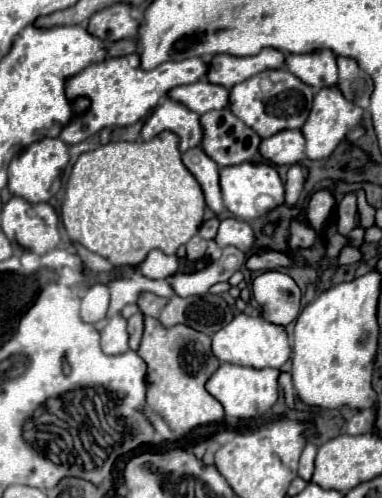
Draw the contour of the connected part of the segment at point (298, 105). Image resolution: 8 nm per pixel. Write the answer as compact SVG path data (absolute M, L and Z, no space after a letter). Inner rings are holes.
M264 70L246 82L230 88L230 110L246 126L254 128L260 138L268 138L284 128L300 130L310 114L314 88L296 78L290 70Z

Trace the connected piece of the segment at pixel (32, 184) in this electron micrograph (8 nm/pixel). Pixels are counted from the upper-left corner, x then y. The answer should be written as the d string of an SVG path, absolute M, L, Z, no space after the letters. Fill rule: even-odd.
M44 138L26 146L16 154L8 166L8 190L14 196L26 198L28 202L48 202L52 198L52 184L68 164L68 144L60 138Z

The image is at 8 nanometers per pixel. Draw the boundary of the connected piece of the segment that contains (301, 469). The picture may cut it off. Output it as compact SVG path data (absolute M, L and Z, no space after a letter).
M308 442L302 450L300 466L298 466L298 476L302 476L306 482L310 482L310 476L314 470L314 456L316 456L316 446L312 442Z

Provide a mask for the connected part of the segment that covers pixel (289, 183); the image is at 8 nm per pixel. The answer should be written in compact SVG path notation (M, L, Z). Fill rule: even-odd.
M292 166L288 170L288 178L286 178L286 204L288 206L294 206L298 196L300 196L300 190L302 190L302 182L304 182L304 172L300 166Z

